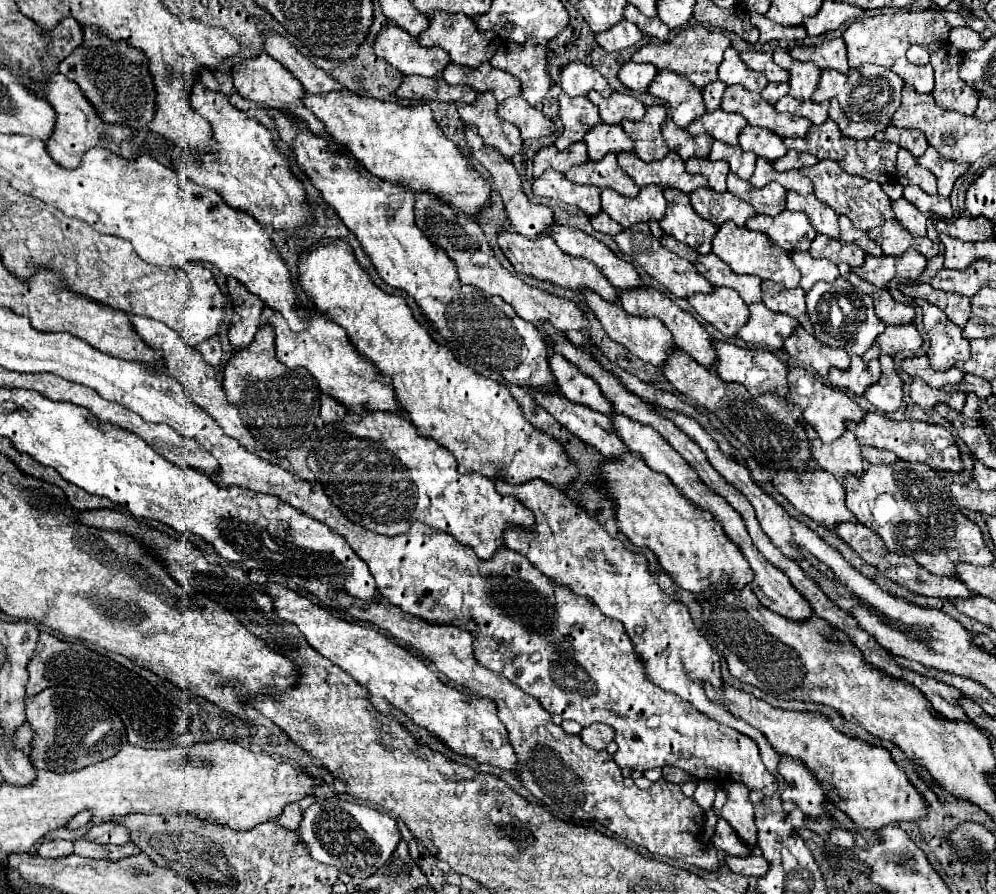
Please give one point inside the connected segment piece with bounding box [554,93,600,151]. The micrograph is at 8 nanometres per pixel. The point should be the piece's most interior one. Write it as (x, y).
(578, 114)

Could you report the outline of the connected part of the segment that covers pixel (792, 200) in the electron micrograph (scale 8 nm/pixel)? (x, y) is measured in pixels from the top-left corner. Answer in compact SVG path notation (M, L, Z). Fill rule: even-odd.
M788 193L786 199L786 209L790 211L802 211L808 215L810 223L814 229L826 237L838 239L838 215L818 201L814 195L798 195L798 193Z

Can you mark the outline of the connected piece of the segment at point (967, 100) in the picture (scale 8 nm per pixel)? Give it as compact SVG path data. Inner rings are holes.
M944 45L942 49L930 55L930 65L934 67L934 99L940 107L958 111L964 115L972 115L978 105L978 91L964 85L958 77L958 69L962 63L962 51L952 45Z

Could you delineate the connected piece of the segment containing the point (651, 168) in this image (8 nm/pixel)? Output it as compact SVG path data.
M674 151L668 153L668 157L664 157L662 161L652 161L652 163L638 159L634 153L620 153L618 165L638 187L646 187L646 185L658 185L660 189L672 187L690 195L694 193L694 189L708 185L706 177L686 173L684 161Z

